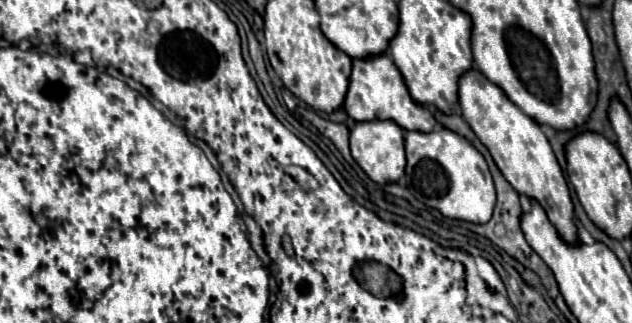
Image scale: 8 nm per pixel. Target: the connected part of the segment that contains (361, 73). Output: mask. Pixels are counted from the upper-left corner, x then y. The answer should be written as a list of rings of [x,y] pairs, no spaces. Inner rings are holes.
[[[375,54],[353,60],[353,70],[349,76],[349,88],[343,108],[355,122],[395,120],[405,130],[419,128],[421,132],[431,132],[431,128],[435,126],[433,112],[429,110],[429,106],[419,104],[411,98],[401,72],[395,68],[393,60],[387,54]]]

